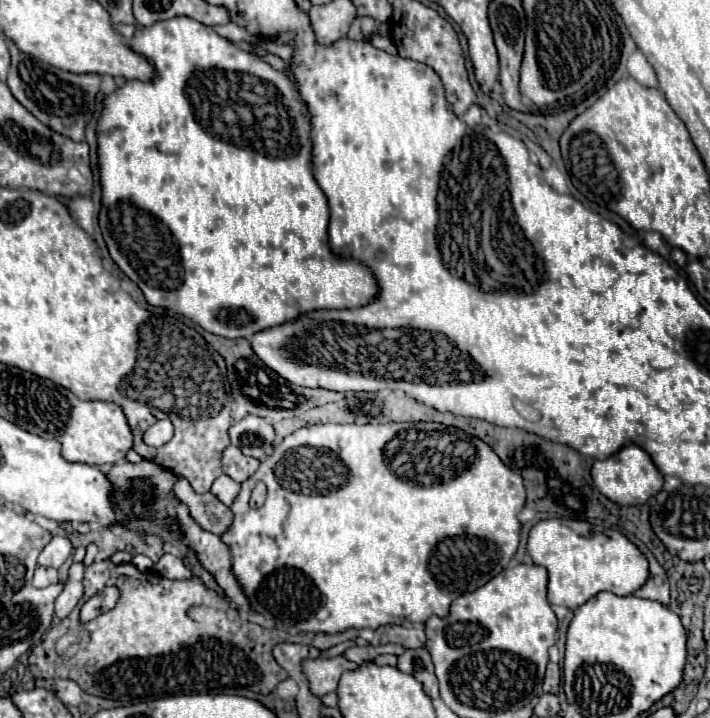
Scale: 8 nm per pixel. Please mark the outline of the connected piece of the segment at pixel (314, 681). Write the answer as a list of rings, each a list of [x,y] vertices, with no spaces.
[[[344,656],[334,658],[316,658],[316,660],[304,660],[304,672],[310,682],[310,690],[314,696],[324,696],[328,692],[334,692],[338,688],[338,680],[344,672],[356,670],[358,664],[346,660]]]

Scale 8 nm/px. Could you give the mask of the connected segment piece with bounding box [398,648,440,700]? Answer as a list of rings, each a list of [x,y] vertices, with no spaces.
[[[404,650],[404,654],[398,656],[398,670],[412,674],[418,682],[422,682],[424,692],[432,698],[432,700],[440,700],[438,694],[438,680],[434,676],[434,666],[430,660],[428,650]]]

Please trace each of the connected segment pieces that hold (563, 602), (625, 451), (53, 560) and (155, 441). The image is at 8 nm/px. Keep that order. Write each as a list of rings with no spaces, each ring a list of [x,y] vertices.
[[[552,518],[530,530],[528,556],[548,570],[548,602],[576,610],[602,590],[630,596],[650,578],[646,556],[624,534],[612,528],[592,526],[584,520]]]
[[[634,444],[624,446],[616,456],[606,460],[596,460],[592,466],[592,480],[594,486],[612,502],[622,506],[646,504],[650,496],[656,496],[664,486],[664,476],[658,472],[656,464],[650,460],[650,454]]]
[[[54,536],[46,548],[40,552],[38,564],[40,566],[52,566],[52,568],[60,568],[66,558],[72,554],[72,544],[66,536]]]
[[[160,420],[160,422],[152,424],[152,426],[146,430],[144,442],[146,442],[148,446],[162,446],[162,444],[166,444],[166,442],[172,438],[172,434],[174,434],[174,428],[172,428],[170,420]]]

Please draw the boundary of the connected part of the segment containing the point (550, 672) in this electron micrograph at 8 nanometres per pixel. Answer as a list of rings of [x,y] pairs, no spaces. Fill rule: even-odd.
[[[550,662],[548,670],[546,670],[546,680],[544,680],[544,692],[546,694],[558,694],[560,688],[560,668],[558,664]]]

